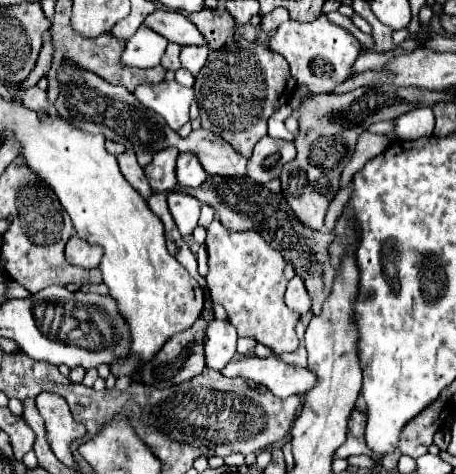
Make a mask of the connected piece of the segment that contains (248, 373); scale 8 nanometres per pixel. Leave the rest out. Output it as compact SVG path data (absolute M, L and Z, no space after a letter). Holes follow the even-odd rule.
M248 355L238 361L230 361L222 371L224 377L252 381L254 385L266 387L276 397L286 399L290 395L302 395L316 385L316 375L304 367L288 365L280 357L256 357ZM274 389L274 391L272 391Z

